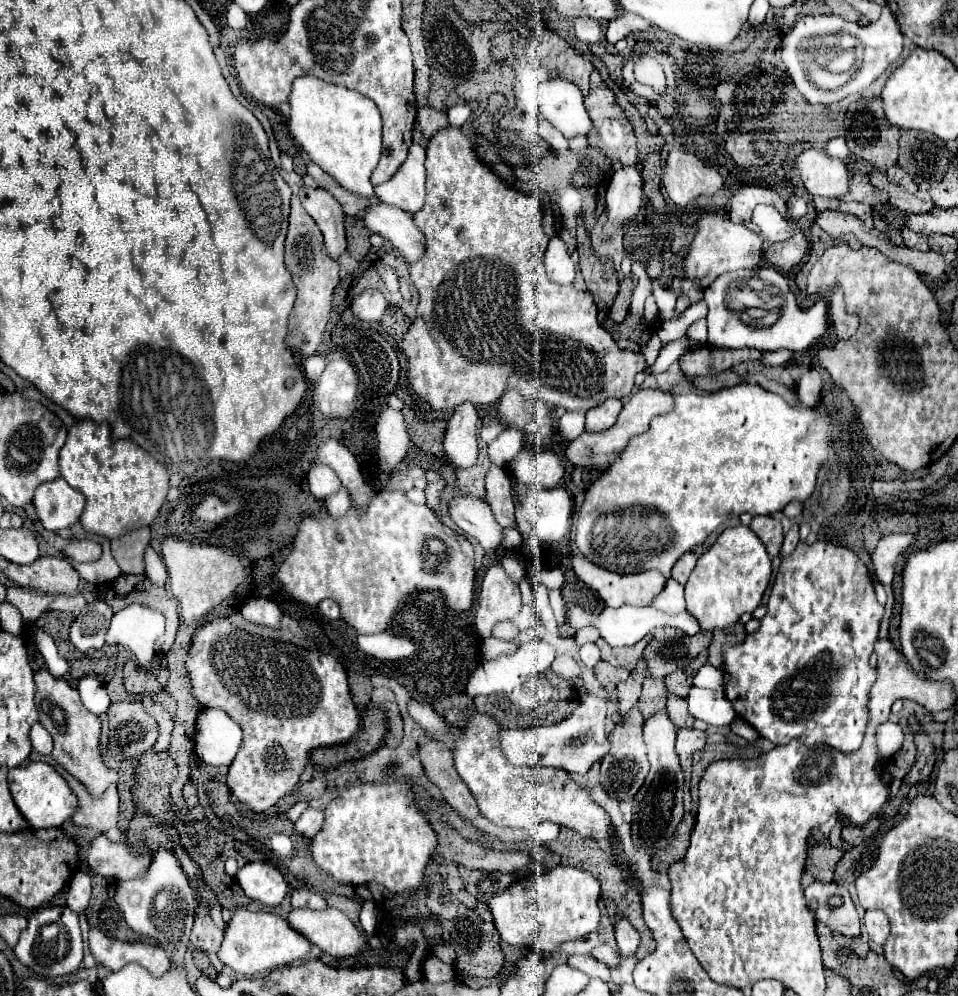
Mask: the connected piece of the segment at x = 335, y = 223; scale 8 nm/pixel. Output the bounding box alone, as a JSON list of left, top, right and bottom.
[300,187,346,259]

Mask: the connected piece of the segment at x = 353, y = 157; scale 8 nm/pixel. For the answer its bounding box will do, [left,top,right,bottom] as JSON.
[288,77,382,197]

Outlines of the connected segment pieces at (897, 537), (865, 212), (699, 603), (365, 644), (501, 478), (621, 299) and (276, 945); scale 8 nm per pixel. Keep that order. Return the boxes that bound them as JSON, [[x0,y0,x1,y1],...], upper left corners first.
[[872,533,914,587],[838,203,872,227],[686,525,772,631],[358,633,414,661],[486,465,514,527],[608,279,634,323],[218,909,312,977]]

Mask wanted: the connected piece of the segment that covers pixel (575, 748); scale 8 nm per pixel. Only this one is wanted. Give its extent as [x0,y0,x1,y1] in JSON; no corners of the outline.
[500,695,608,775]

